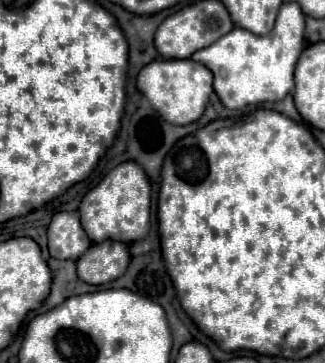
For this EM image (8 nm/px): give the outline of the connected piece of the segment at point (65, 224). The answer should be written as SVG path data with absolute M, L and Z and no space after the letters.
M78 211L56 213L48 225L48 249L56 259L78 259L92 241L84 233Z

